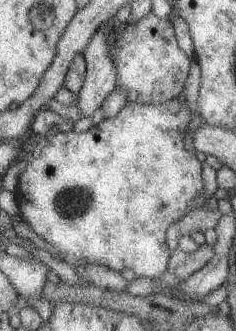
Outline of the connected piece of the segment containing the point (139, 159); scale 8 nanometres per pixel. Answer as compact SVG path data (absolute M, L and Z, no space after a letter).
M182 97L173 98L168 102L160 104L136 104L129 102L127 107L114 118L105 118L96 126L92 126L87 131L76 133L76 131L68 131L60 133L53 132L45 137L35 136L34 133L22 145L22 151L29 152L27 157L27 167L22 173L20 186L16 191L16 201L20 212L22 213L23 221L35 232L43 238L56 254L51 254L52 257L59 258L66 264L69 264L72 269L80 269L84 265L97 264L107 267L115 272L130 269L137 277L149 278L156 280L162 278L164 273L168 272L169 259L171 257L169 246L167 245L168 229L179 221L192 207L212 205L213 199L206 200L204 197L204 185L202 185L202 163L196 155L192 155L184 150L184 133L190 123L190 109L188 104Z

